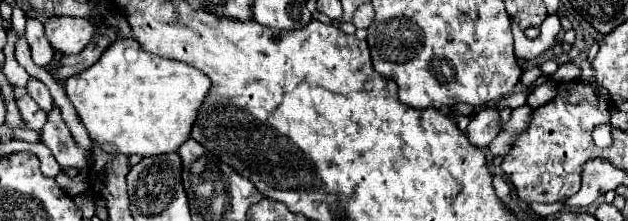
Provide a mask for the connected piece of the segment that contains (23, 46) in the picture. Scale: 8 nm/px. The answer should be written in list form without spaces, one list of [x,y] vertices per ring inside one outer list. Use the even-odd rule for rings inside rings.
[[[20,38],[18,40],[18,44],[16,44],[16,60],[18,60],[18,64],[26,70],[26,72],[30,72],[30,76],[36,76],[36,78],[40,78],[40,68],[38,66],[34,66],[34,62],[32,62],[32,58],[30,58],[30,48],[28,48],[28,42],[24,40],[24,38]]]

